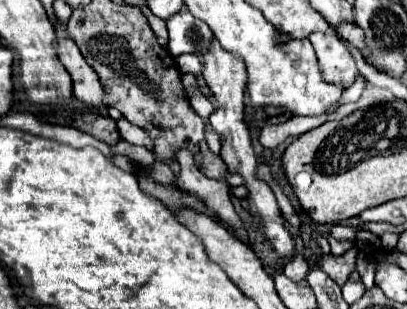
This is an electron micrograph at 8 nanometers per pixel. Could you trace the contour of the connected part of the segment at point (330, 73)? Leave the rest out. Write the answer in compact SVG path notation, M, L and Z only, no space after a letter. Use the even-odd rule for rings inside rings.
M332 32L312 34L310 42L316 50L324 82L332 82L340 88L350 88L358 78L358 68L346 44L340 42L340 38L336 38Z

